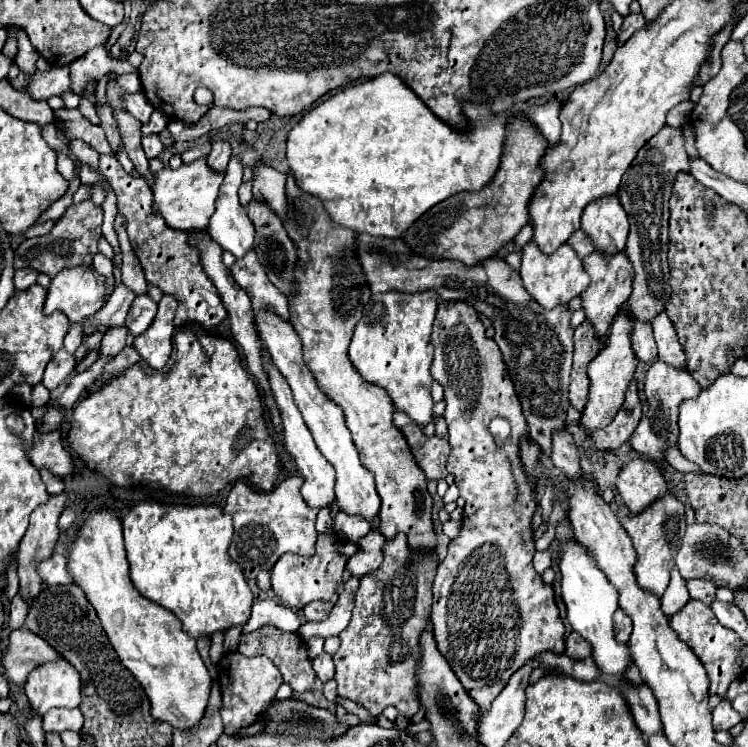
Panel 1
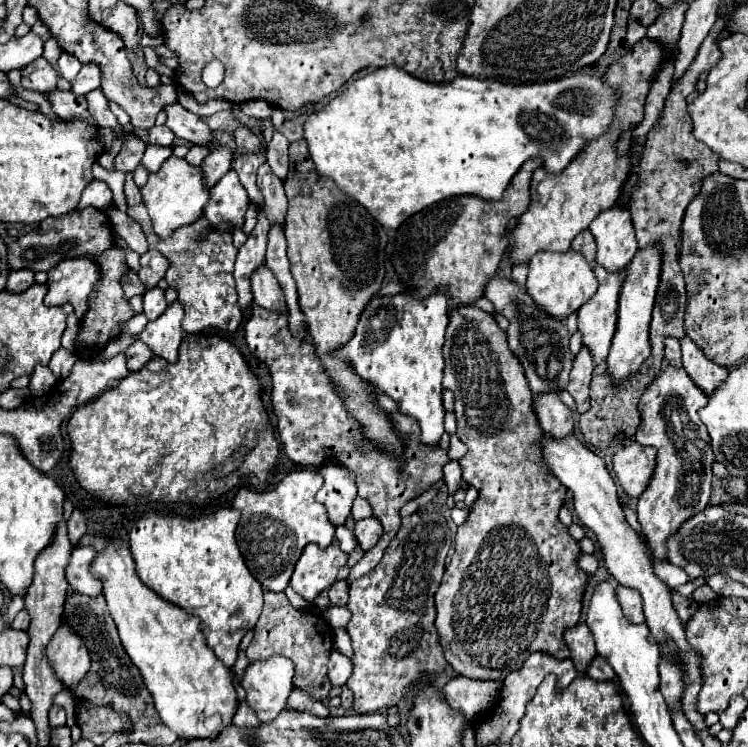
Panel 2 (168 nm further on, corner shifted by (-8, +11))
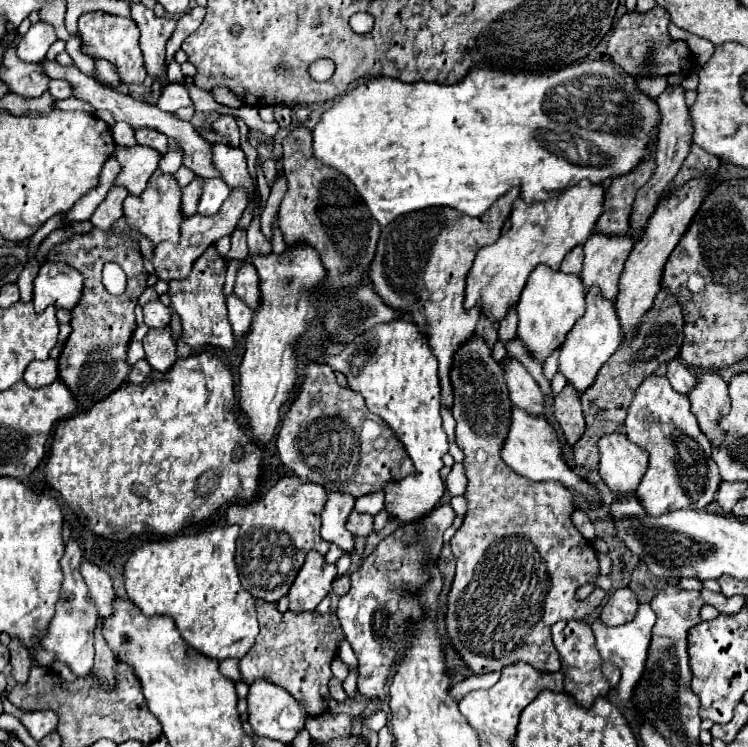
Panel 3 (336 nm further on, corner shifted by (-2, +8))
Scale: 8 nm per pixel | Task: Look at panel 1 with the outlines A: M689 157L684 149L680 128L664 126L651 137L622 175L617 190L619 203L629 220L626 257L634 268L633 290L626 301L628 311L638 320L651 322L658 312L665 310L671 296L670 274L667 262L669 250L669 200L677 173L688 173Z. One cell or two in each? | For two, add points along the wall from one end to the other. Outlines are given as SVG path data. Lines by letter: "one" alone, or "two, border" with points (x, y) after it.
A: one

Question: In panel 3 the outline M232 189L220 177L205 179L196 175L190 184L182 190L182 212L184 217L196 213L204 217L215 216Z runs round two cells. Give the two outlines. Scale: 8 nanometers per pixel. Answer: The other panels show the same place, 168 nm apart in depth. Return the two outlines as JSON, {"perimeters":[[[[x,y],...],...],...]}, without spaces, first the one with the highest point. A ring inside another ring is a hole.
{"perimeters":[[[[196,175],[190,184],[182,190],[182,212],[184,217],[189,217],[197,213],[198,204],[203,191],[203,176]]],[[[211,177],[203,182],[203,191],[197,213],[204,217],[215,216],[225,200],[230,197],[232,189],[220,177]]]]}

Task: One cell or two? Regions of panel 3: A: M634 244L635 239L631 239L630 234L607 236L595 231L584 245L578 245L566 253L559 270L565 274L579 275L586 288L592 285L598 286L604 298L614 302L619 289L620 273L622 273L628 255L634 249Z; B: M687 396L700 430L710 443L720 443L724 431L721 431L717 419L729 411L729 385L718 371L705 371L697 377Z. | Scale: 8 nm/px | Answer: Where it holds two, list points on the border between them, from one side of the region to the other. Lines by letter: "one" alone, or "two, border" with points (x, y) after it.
A: two, border (583, 245), (584, 256), (579, 275)
B: one

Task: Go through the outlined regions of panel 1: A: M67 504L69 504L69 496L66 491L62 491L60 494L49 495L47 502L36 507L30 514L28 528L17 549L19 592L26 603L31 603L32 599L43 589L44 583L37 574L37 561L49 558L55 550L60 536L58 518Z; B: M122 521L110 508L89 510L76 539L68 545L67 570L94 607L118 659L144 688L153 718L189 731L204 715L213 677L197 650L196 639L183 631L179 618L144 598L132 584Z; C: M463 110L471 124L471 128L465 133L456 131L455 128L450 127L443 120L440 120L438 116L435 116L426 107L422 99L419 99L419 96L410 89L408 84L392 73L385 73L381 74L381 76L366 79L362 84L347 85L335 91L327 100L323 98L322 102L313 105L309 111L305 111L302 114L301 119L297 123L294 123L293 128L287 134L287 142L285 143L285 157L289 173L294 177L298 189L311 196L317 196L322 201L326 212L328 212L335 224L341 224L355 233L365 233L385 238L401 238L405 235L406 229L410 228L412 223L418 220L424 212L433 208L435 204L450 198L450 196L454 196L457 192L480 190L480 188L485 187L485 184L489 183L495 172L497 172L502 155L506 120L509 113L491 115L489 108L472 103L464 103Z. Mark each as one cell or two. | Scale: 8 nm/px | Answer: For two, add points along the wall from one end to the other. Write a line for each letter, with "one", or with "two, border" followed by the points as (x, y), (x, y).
A: one
B: one
C: one

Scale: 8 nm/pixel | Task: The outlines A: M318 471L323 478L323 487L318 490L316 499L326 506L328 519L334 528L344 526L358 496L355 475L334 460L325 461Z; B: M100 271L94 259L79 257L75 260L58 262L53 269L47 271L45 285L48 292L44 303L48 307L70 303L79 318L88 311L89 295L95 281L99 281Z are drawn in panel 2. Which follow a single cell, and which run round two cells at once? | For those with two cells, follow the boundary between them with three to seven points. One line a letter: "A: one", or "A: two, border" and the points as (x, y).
A: one
B: one

